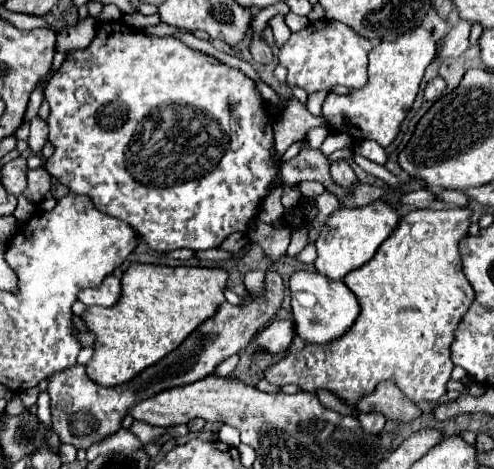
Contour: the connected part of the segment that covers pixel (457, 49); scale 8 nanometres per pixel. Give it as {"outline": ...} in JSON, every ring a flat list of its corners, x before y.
{"outline":[[459,20,449,34,445,36,445,46,441,46,439,56,441,58,455,58,461,56,467,48,469,48,469,32,471,32,471,22,467,20]]}

